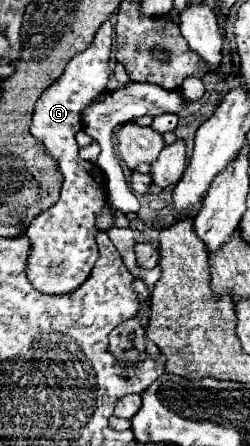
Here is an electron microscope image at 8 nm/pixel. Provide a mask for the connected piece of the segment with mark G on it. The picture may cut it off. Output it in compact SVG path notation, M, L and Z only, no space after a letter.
M106 21L100 31L94 35L94 41L88 49L76 53L64 73L42 93L40 101L36 101L34 117L30 125L30 135L36 137L48 149L48 155L58 163L62 175L60 199L40 213L28 227L26 235L30 239L30 251L26 261L26 277L34 289L46 295L64 295L76 291L92 273L92 267L98 259L98 243L96 227L98 213L104 209L112 211L112 219L116 227L128 227L130 221L124 213L114 211L108 203L104 175L98 165L80 159L76 133L82 131L82 111L92 105L92 101L106 91L108 79L112 75L110 69L110 53L112 53L112 23Z

